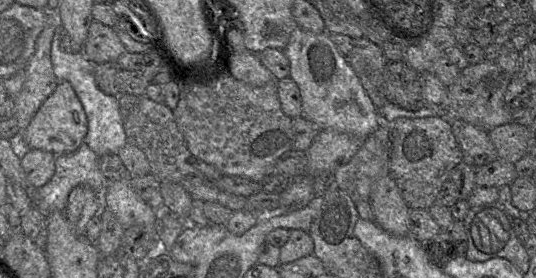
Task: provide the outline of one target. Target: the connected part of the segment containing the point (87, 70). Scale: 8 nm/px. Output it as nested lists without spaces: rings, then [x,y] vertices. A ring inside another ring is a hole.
[[[61,26],[57,28],[52,41],[51,62],[56,79],[71,84],[86,112],[88,133],[84,143],[98,156],[118,154],[128,143],[118,96],[108,95],[99,88],[95,79],[95,65],[87,59],[82,46],[74,43]]]

